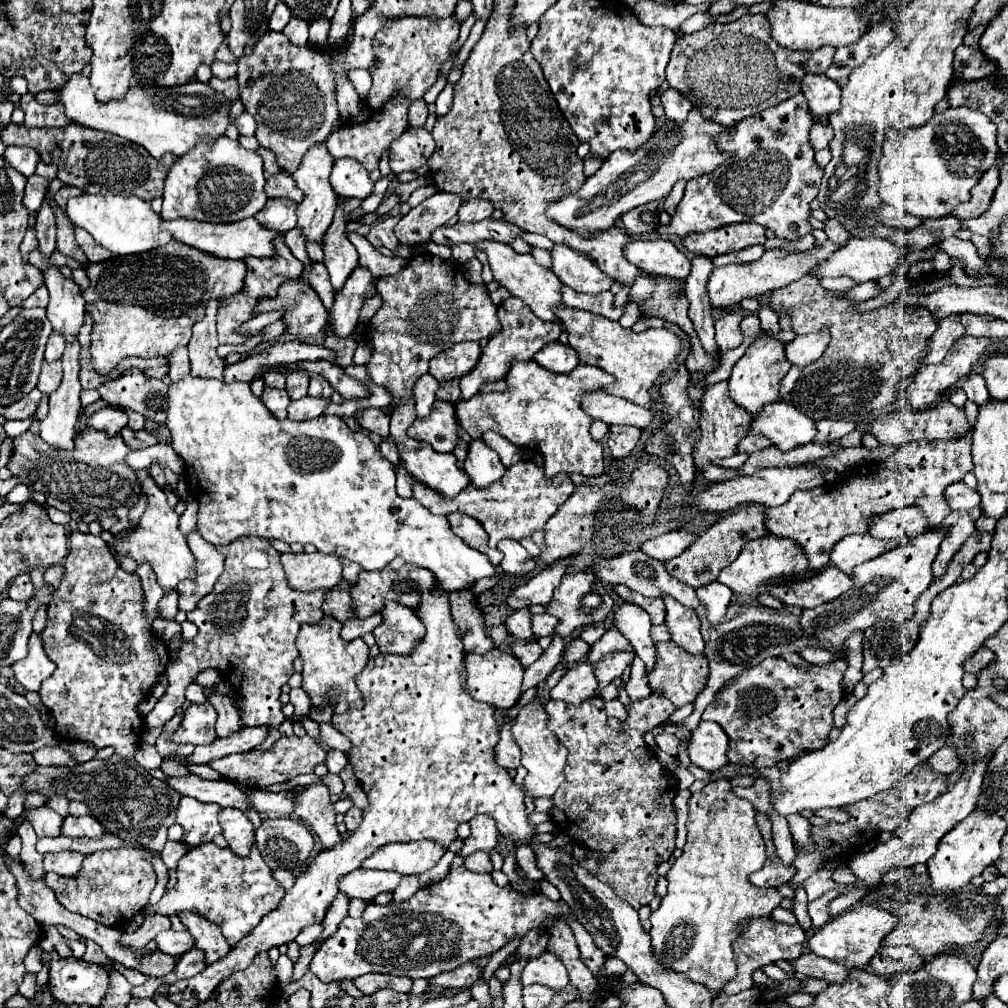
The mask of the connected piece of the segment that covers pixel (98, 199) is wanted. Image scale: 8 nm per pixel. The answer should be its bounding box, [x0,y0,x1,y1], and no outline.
[66,194,172,256]

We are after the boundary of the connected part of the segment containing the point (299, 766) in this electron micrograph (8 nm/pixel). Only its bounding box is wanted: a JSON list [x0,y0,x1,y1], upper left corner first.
[208,736,326,788]

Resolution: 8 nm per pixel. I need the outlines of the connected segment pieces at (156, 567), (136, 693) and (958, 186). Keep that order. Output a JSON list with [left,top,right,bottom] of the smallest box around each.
[[114,470,194,592],[38,530,170,758],[878,108,998,220]]

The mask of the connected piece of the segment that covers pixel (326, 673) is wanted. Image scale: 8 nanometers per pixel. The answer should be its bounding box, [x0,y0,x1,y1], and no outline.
[296,616,368,724]

